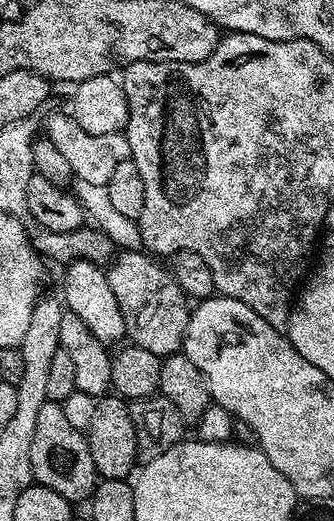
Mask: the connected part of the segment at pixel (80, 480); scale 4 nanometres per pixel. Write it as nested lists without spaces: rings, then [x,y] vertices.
[[[46,401],[44,408],[40,408],[40,413],[36,416],[36,432],[32,436],[32,472],[37,485],[52,488],[52,492],[60,492],[60,496],[64,496],[71,504],[78,504],[81,498],[82,501],[89,499],[94,492],[98,470],[92,464],[90,445],[86,442],[83,431],[76,430],[72,428],[72,424],[68,424],[59,403]]]

